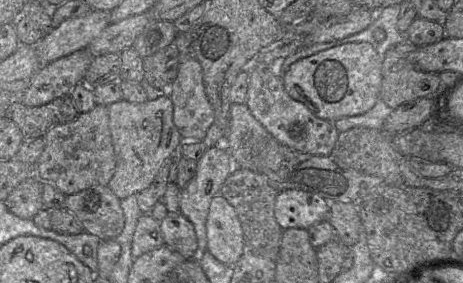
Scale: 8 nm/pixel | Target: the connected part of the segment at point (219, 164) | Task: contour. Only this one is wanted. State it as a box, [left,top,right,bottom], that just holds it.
[179,145,233,253]

